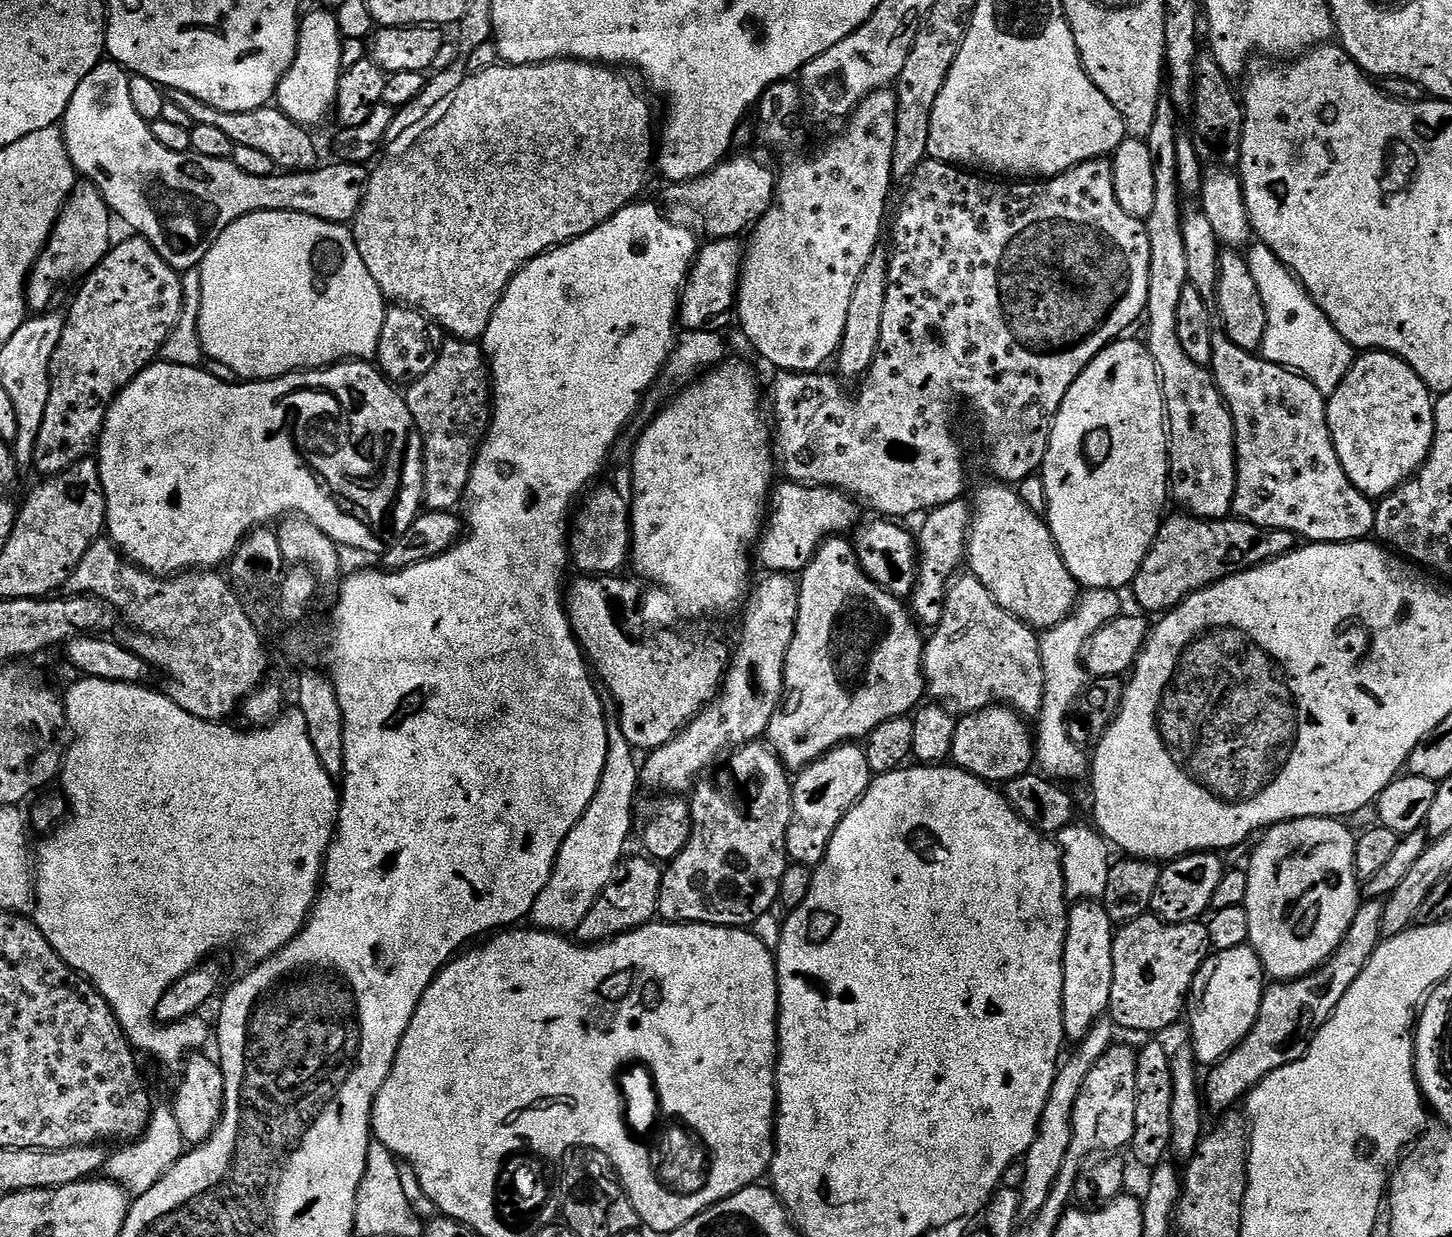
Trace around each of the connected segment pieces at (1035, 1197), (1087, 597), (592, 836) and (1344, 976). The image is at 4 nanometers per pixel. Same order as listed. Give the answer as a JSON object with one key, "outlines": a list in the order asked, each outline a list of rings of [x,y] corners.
{"outlines":[[[[1101,1018],[1093,1028],[1075,1045],[1072,1053],[1063,1057],[1062,1063],[1054,1078],[1054,1086],[1050,1090],[1050,1098],[1042,1110],[1040,1129],[1036,1132],[1034,1142],[1027,1156],[1023,1157],[1025,1181],[1018,1185],[1020,1194],[1020,1216],[1025,1221],[1033,1220],[1042,1210],[1043,1203],[1050,1196],[1050,1190],[1062,1170],[1062,1162],[1066,1162],[1066,1154],[1070,1150],[1072,1137],[1072,1115],[1074,1102],[1078,1102],[1078,1094],[1082,1094],[1082,1082],[1086,1082],[1086,1074],[1094,1070],[1094,1062],[1102,1058],[1102,1054],[1110,1051],[1114,1043],[1114,1025],[1111,1019]]],[[[1089,588],[1081,595],[1076,602],[1076,609],[1072,611],[1066,619],[1058,622],[1058,626],[1043,629],[1039,633],[1040,637],[1040,657],[1042,658],[1042,674],[1044,675],[1044,693],[1042,694],[1042,706],[1040,707],[1040,715],[1038,723],[1034,728],[1034,739],[1036,745],[1036,760],[1042,767],[1043,775],[1049,778],[1055,778],[1060,782],[1068,782],[1064,780],[1080,780],[1089,775],[1090,772],[1090,756],[1084,753],[1078,745],[1072,741],[1072,736],[1068,733],[1068,711],[1077,707],[1078,701],[1083,697],[1084,689],[1090,683],[1088,669],[1084,667],[1084,649],[1088,647],[1090,638],[1094,638],[1094,634],[1098,634],[1098,630],[1102,630],[1102,626],[1106,626],[1106,622],[1110,622],[1114,618],[1122,615],[1120,608],[1121,593],[1115,588]]],[[[609,721],[607,740],[606,766],[598,790],[586,814],[563,840],[550,882],[532,907],[531,923],[541,931],[561,934],[574,932],[585,920],[624,858],[624,848],[632,828],[632,808],[640,791],[640,764],[638,760],[636,762],[635,749],[626,741],[619,721]]],[[[1365,899],[1361,903],[1346,938],[1342,938],[1340,948],[1327,964],[1297,980],[1272,982],[1265,987],[1262,1006],[1250,1034],[1246,1034],[1244,1041],[1226,1058],[1211,1065],[1209,1072],[1212,1073],[1203,1081],[1202,1096],[1211,1111],[1213,1108],[1216,1114],[1223,1114],[1235,1109],[1239,1105],[1236,1103],[1239,1100],[1241,1103],[1262,1078],[1274,1070],[1282,1070],[1282,1066],[1290,1066],[1290,1062],[1298,1062],[1308,1053],[1316,1029],[1332,1019],[1346,990],[1354,986],[1358,974],[1372,963],[1374,950],[1382,939],[1384,903],[1383,899]]]]}

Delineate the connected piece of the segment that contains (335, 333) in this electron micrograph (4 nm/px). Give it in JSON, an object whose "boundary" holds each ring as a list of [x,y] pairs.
{"boundary":[[[297,212],[246,214],[235,220],[230,226],[226,226],[226,230],[222,230],[220,237],[214,242],[214,246],[210,246],[210,250],[200,267],[188,269],[181,275],[180,281],[182,282],[184,305],[174,330],[166,338],[163,346],[160,347],[160,356],[163,363],[194,368],[207,357],[214,362],[222,362],[226,366],[230,366],[237,378],[245,381],[273,380],[279,376],[288,376],[291,372],[303,372],[313,368],[329,368],[331,364],[346,360],[375,361],[378,338],[382,334],[386,298],[382,294],[378,282],[374,282],[370,270],[366,270],[366,262],[362,262],[362,254],[358,254],[356,239],[348,224],[326,222],[322,218],[314,218],[310,214],[298,214]]]}

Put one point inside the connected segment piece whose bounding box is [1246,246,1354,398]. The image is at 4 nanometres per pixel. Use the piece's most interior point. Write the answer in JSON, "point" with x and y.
{"point":[1299,336]}

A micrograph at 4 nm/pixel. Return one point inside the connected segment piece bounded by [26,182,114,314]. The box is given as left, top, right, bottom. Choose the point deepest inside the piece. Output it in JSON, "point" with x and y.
{"point":[82,236]}

